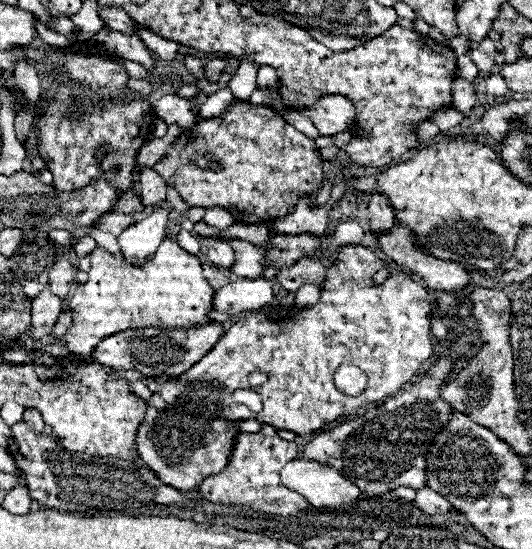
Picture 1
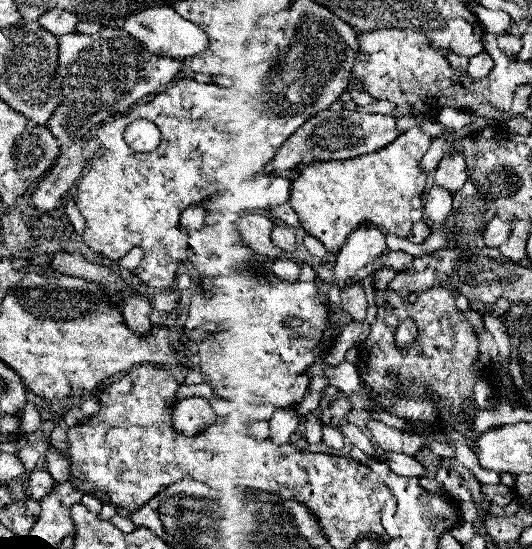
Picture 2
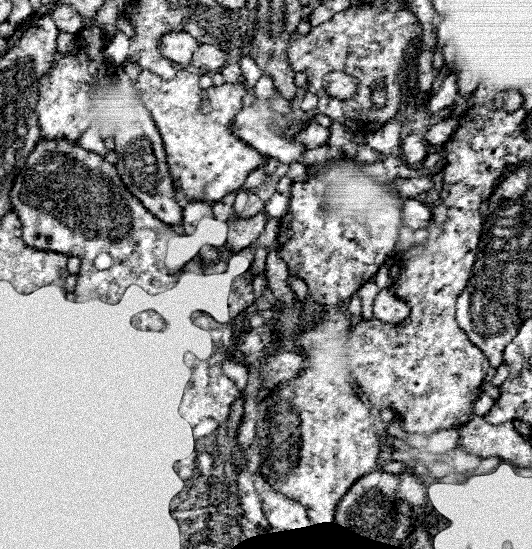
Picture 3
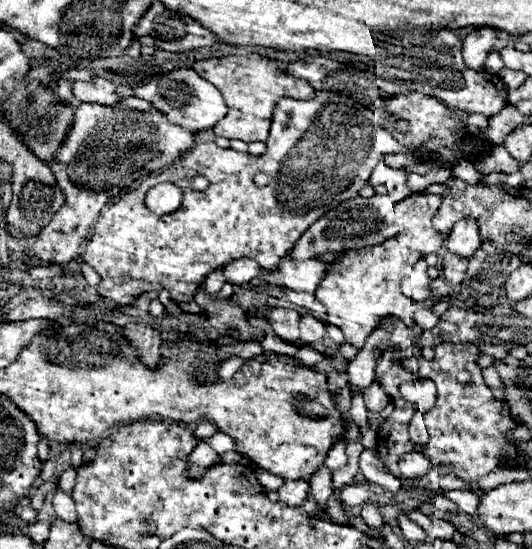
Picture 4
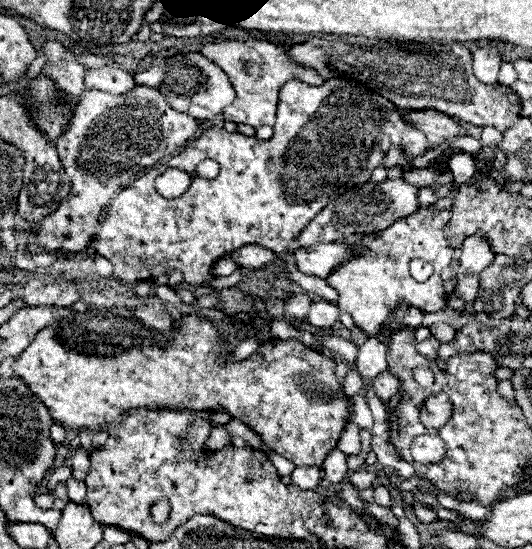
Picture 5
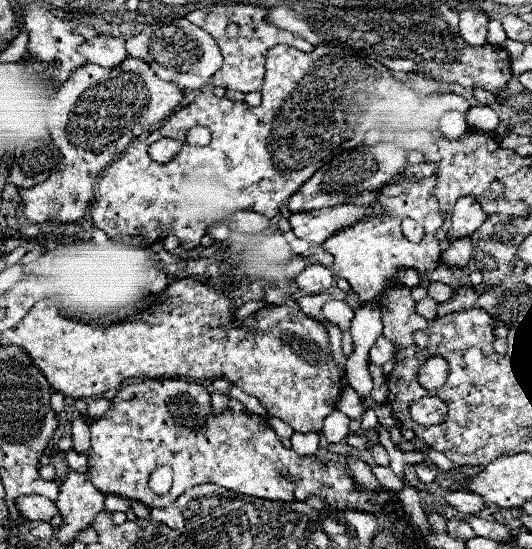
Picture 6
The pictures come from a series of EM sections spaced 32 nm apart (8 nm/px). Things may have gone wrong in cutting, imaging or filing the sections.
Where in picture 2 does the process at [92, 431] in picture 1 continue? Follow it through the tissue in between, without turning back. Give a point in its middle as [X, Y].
[401, 67]

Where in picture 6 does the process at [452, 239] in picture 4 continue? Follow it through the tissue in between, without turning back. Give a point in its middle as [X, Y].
[466, 218]

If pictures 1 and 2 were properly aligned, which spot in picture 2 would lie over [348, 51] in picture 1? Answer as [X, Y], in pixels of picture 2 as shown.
[179, 482]

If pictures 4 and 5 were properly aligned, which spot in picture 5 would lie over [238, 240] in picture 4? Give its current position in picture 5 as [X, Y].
[248, 226]

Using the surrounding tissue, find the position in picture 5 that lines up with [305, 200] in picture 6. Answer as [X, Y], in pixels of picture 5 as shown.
[313, 236]

